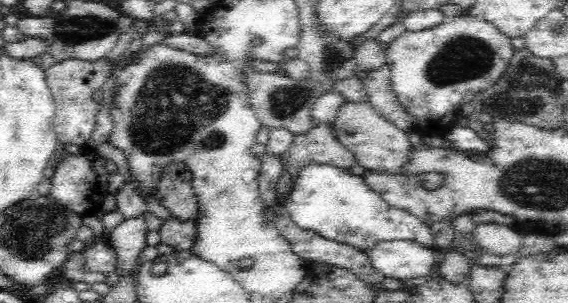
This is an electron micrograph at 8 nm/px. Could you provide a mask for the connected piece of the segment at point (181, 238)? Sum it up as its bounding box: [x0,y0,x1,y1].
[158,216,197,251]

